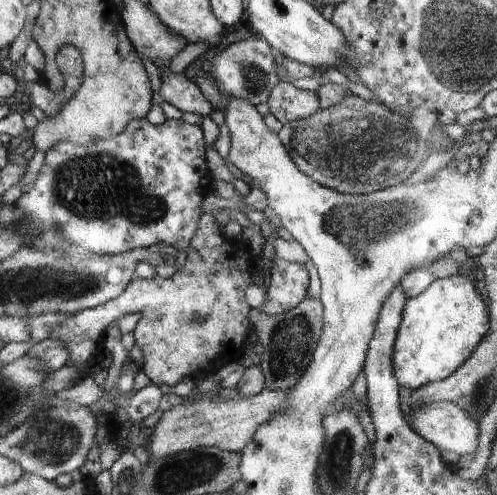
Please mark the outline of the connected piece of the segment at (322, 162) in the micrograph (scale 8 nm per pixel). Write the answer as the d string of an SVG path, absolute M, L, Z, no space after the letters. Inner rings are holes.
M348 94L342 102L316 114L283 124L280 142L304 174L344 194L368 194L402 183L409 178L432 151L428 140L422 141L408 118L387 106L368 102Z

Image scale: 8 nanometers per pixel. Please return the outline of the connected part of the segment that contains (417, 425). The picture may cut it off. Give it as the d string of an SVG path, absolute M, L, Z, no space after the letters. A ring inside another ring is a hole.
M448 401L432 402L432 404L424 404L422 408L414 410L411 408L404 411L407 422L410 422L412 430L419 434L422 438L434 446L440 447L440 450L448 450L448 452L456 452L458 456L466 454L474 454L478 448L478 436L480 429L478 423L471 413L461 409L456 404Z

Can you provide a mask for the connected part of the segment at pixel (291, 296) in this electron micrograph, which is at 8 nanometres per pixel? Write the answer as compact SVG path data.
M277 256L273 260L268 294L260 309L266 314L281 315L294 309L306 297L310 276L305 264L289 262Z

